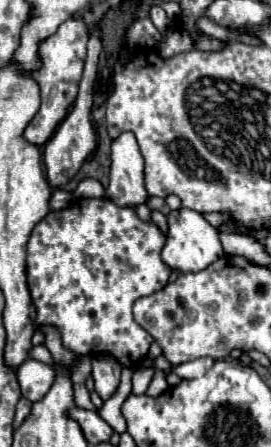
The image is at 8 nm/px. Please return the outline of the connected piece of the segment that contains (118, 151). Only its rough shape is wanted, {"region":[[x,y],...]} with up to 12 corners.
{"region":[[132,132],[112,142],[106,198],[146,204],[144,160]]}

